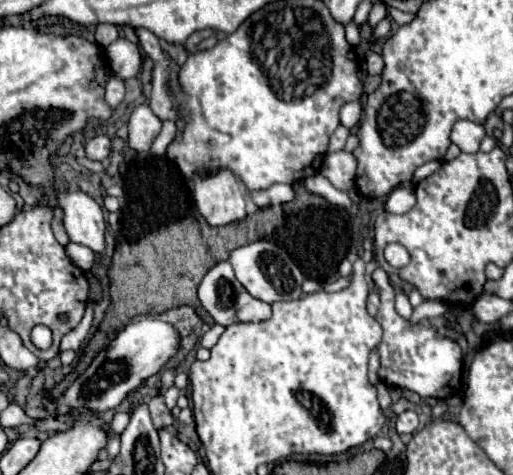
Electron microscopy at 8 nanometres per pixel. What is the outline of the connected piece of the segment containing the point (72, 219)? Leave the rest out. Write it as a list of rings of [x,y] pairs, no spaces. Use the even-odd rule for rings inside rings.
[[[81,190],[59,192],[57,204],[63,210],[63,224],[71,242],[89,246],[97,256],[105,252],[105,220],[101,206]]]

